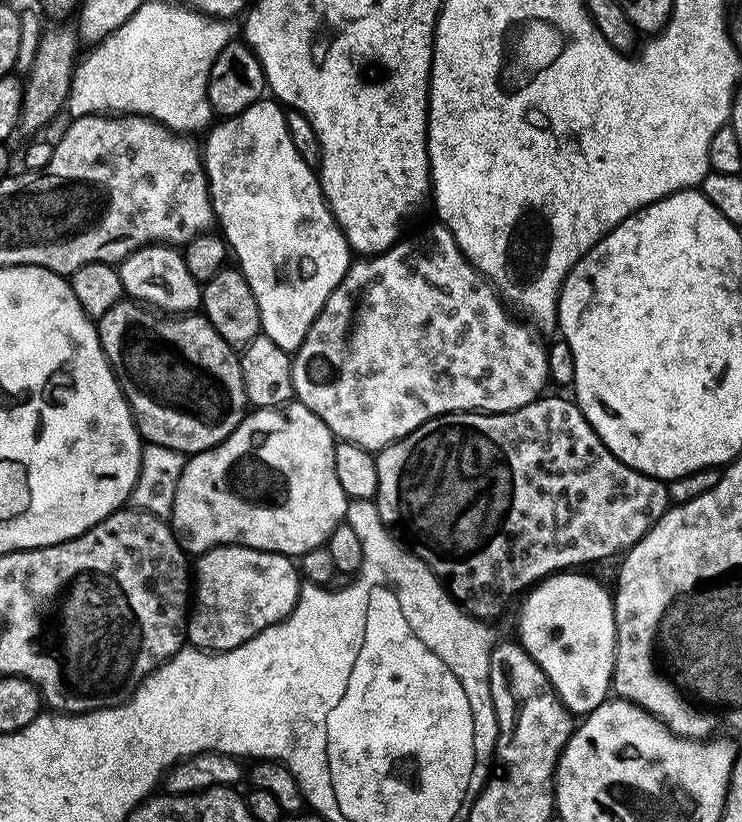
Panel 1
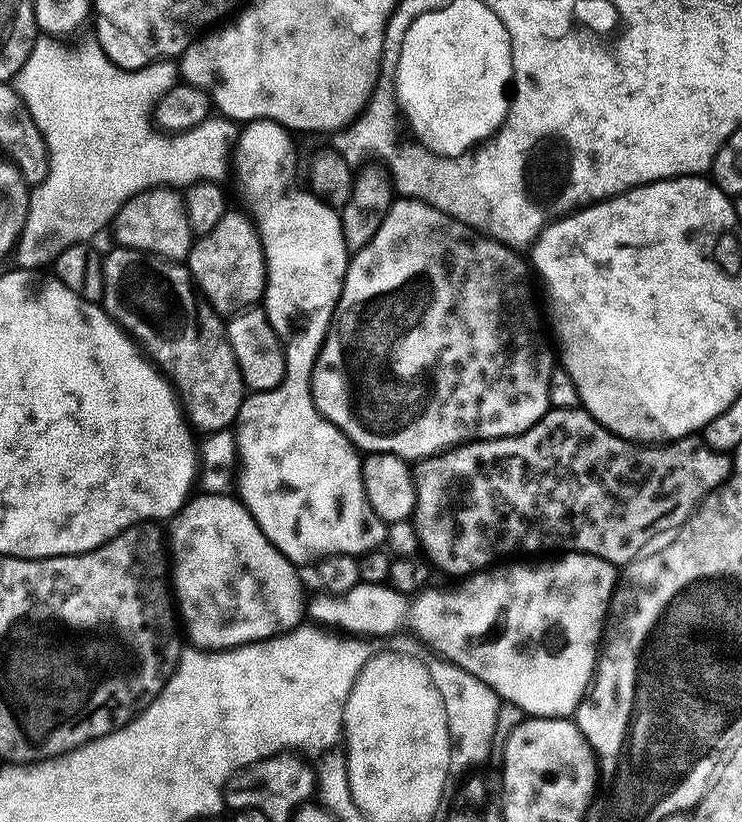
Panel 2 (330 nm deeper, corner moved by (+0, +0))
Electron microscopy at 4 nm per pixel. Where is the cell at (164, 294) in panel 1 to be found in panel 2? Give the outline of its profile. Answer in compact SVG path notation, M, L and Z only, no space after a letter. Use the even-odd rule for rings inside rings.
M147 188L132 196L118 210L114 221L117 245L125 248L137 248L139 252L147 252L165 260L183 261L192 249L194 233L186 218L184 197L175 188Z

